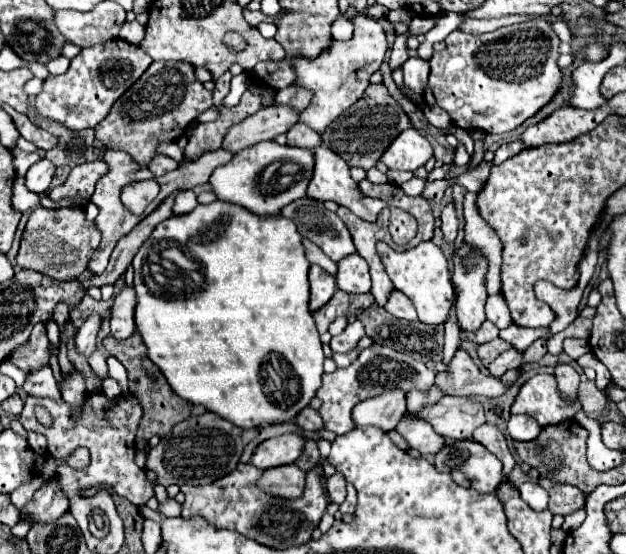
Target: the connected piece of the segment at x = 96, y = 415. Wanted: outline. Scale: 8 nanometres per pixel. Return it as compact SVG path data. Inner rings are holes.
M93 392L91 396L85 398L85 404L81 406L81 412L77 414L79 418L73 420L71 418L73 412L69 412L69 406L65 402L53 402L53 400L29 396L25 402L25 408L19 416L19 422L23 424L25 430L43 432L47 436L48 457L65 458L79 446L85 446L91 450L91 462L87 468L73 470L71 466L65 466L65 464L59 466L57 478L59 478L67 498L77 496L83 488L103 486L103 488L111 488L119 496L127 498L131 504L141 506L153 496L153 484L147 480L145 470L139 468L133 460L135 458L133 440L135 440L135 430L137 430L141 414L143 412L141 412L137 398L125 398L125 396L107 398L103 392ZM37 406L43 406L51 412L51 416L53 416L51 426L43 426L37 422L37 418L35 418Z

